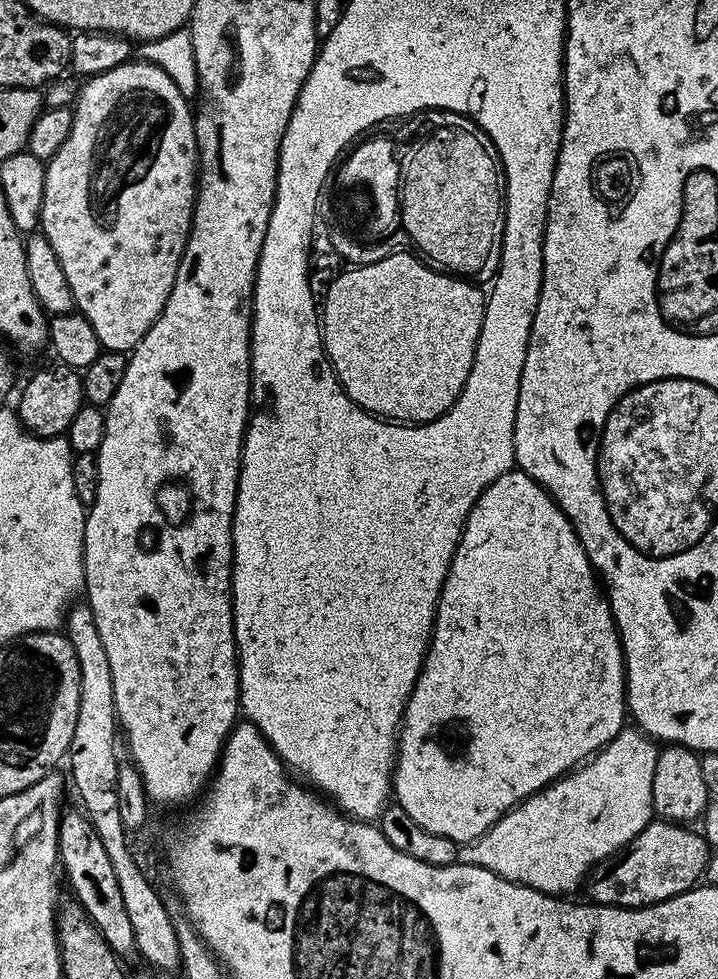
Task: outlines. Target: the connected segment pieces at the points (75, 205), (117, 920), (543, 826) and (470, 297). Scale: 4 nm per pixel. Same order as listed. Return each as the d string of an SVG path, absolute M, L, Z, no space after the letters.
M129 62L114 66L114 70L106 70L97 76L89 76L80 85L80 93L72 108L72 129L62 142L58 154L54 154L47 161L46 190L42 198L42 214L40 228L42 234L54 246L54 254L62 262L62 270L66 270L66 282L74 294L76 308L94 326L94 334L98 334L101 349L109 352L131 353L132 349L142 342L142 338L154 326L154 322L162 314L166 302L170 298L170 290L176 281L180 259L192 233L192 212L196 208L196 194L198 191L198 149L196 146L196 121L193 109L190 107L189 97L184 96L170 82L166 70L158 70L153 64Z
M65 811L60 818L60 847L58 860L68 871L68 884L72 887L75 903L81 904L86 914L92 919L92 925L103 934L106 942L117 954L117 957L133 955L136 952L134 926L126 914L122 902L122 890L118 890L118 878L114 878L114 866L106 855L106 846L98 838L94 826L83 811Z
M619 732L610 743L573 768L567 776L561 776L541 792L535 792L510 809L486 834L463 845L458 852L459 859L490 870L512 884L525 884L527 888L546 892L549 896L560 898L572 894L568 892L574 891L579 884L581 887L597 864L615 857L625 844L652 823L652 783L657 751L657 745L643 732Z
M392 252L381 260L373 258L368 268L360 268L360 272L352 272L352 276L344 276L344 280L340 280L340 284L336 284L332 292L328 292L328 320L324 320L324 328L328 328L328 352L332 352L332 360L335 361L335 367L340 372L339 377L344 380L344 384L347 384L347 389L356 400L368 405L368 408L388 413L389 416L423 419L447 408L452 397L459 391L460 384L463 384L465 372L474 359L478 334L482 330L486 292L483 287L459 279L447 271L435 272L437 270L435 267L429 266L423 259L417 259L415 260L408 252Z

